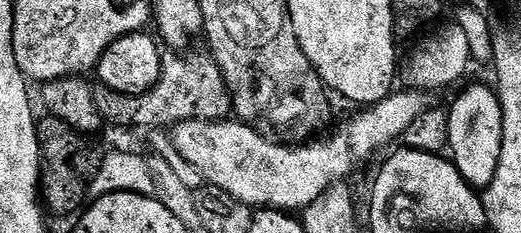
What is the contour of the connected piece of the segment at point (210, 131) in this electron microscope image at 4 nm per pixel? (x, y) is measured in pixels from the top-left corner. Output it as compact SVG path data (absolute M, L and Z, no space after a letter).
M396 90L382 102L357 111L360 113L357 114L356 121L353 124L342 125L340 132L334 133L333 136L325 135L323 138L301 143L299 146L292 142L270 140L256 131L252 125L237 122L232 118L221 122L191 120L177 124L171 129L170 135L178 153L201 173L205 185L222 190L238 198L238 202L255 206L257 209L303 210L318 199L331 184L347 181L350 177L348 175L359 164L366 163L375 152L382 151L387 144L392 144L395 140L399 141L414 122L414 118L433 107L433 104L433 97L427 92Z

